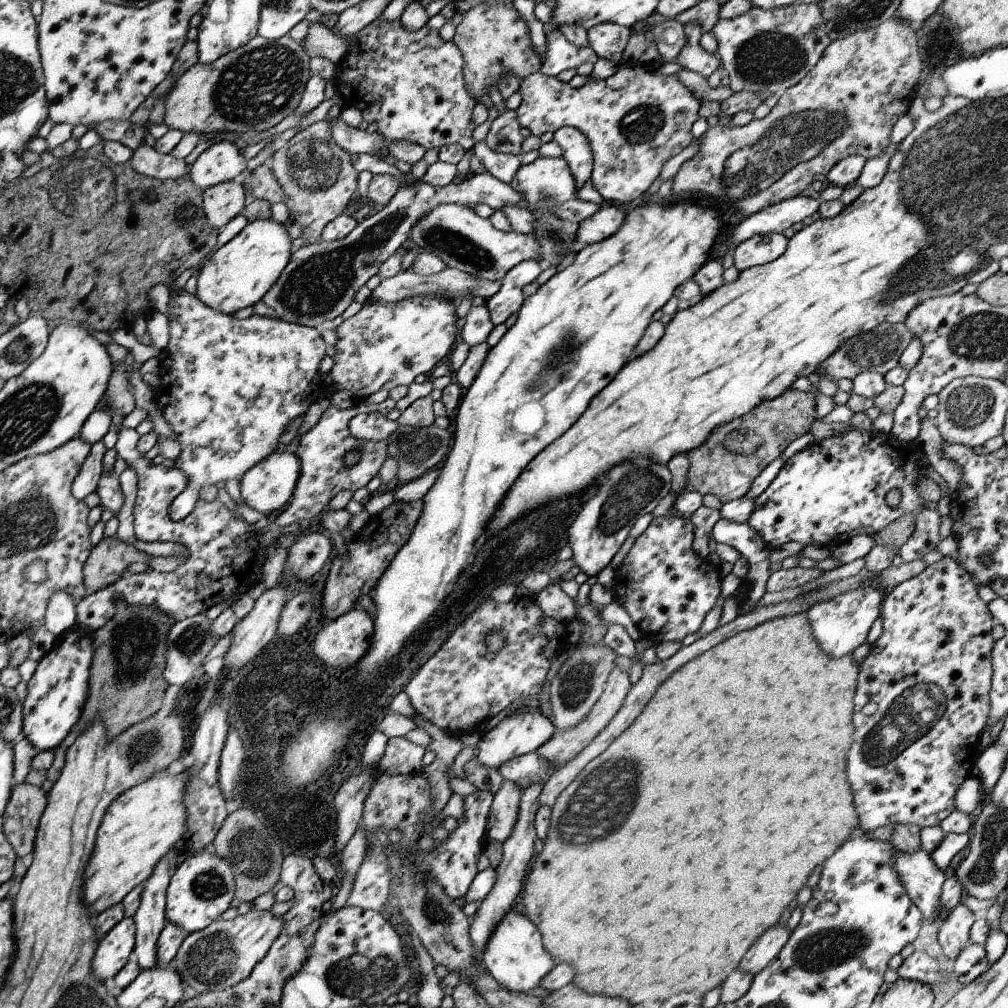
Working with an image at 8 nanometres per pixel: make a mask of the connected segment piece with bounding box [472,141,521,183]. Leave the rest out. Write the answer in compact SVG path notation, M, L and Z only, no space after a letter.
M478 142L473 147L473 154L484 165L487 173L494 178L498 178L501 182L510 183L514 174L518 172L521 166L520 158L518 155L503 154L490 150L486 142Z

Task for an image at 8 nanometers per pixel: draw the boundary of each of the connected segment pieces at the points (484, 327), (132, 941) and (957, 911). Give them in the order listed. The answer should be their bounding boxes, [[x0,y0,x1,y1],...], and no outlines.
[[461,302,495,347],[93,916,136,982],[938,903,977,961]]

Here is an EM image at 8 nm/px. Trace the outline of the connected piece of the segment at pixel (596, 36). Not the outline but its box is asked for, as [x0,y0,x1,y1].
[587,22,630,61]

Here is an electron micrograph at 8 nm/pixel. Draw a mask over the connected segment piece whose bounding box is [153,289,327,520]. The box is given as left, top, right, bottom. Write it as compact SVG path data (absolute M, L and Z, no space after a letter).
M184 289L172 296L167 316L170 342L163 353L158 382L153 387L153 404L162 411L180 444L180 454L174 460L174 467L189 476L189 486L170 509L173 519L183 520L193 513L194 506L200 501L201 488L216 486L218 482L226 484L231 479L240 481L258 462L265 461L276 452L280 437L291 427L289 423L298 416L304 416L312 402L325 396L324 376L318 368L320 360L326 356L327 344L314 327L256 314L238 320L206 306L200 298Z

